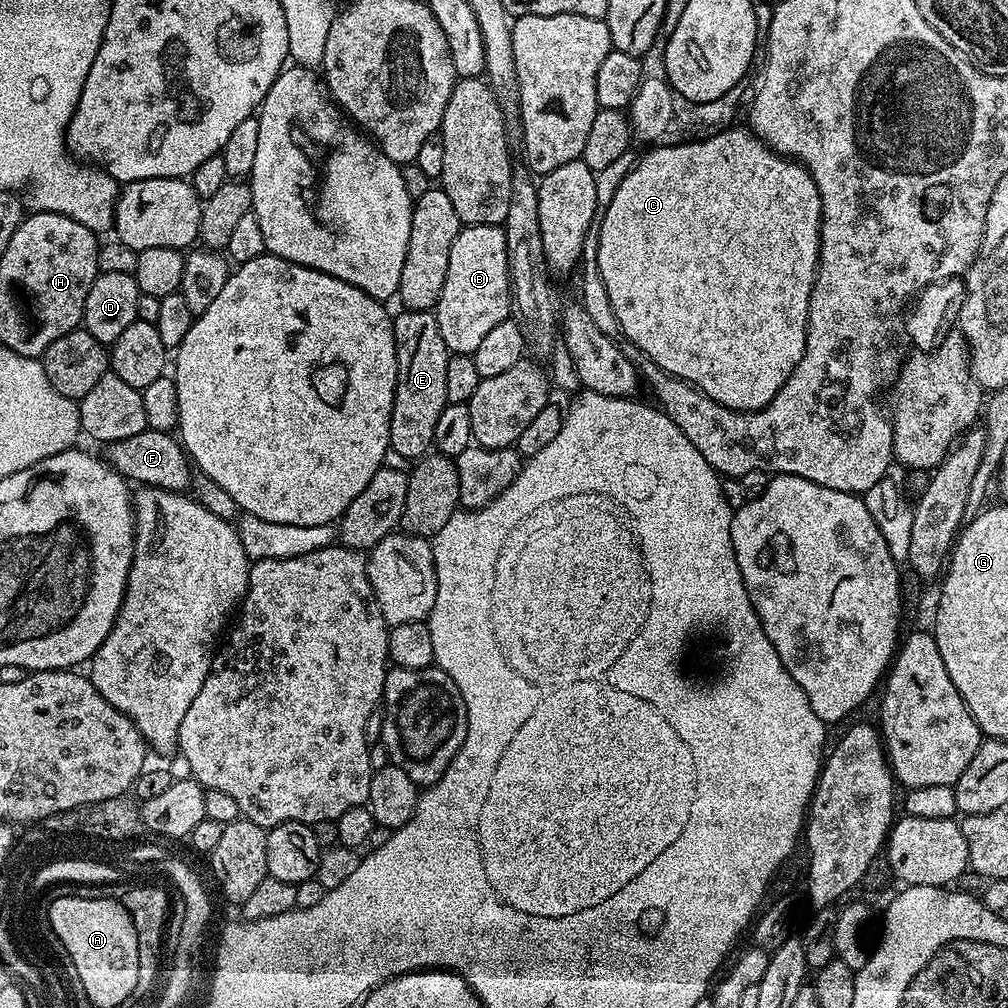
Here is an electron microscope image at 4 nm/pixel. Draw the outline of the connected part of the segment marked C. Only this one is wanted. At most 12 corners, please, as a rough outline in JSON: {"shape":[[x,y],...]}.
{"shape":[[648,150],[598,220],[623,339],[735,412],[806,350],[814,178]]}

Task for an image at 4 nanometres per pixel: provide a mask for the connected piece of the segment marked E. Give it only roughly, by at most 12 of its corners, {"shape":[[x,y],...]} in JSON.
{"shape":[[435,311],[392,321],[390,447],[416,462],[449,404]]}

